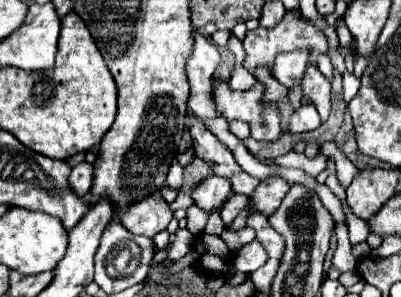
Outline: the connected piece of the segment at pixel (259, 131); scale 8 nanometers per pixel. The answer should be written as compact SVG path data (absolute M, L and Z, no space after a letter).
M226 82L214 84L214 96L220 116L226 120L244 120L250 124L250 137L254 140L280 138L280 114L276 106L262 106L264 86L256 82L248 92L232 92Z

